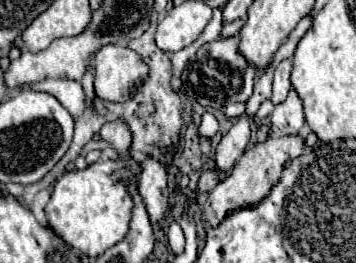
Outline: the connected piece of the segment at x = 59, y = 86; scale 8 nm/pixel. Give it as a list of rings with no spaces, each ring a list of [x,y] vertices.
[[[42,80],[32,86],[34,90],[42,90],[52,94],[74,118],[84,110],[84,90],[80,82],[74,80]]]

